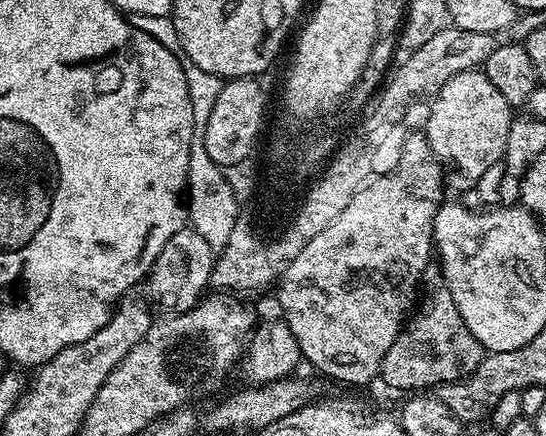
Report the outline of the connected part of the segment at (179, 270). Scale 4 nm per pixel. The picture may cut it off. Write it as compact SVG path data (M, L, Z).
M189 225L181 228L163 245L159 257L153 262L153 267L148 273L149 295L147 299L150 304L158 303L165 313L176 313L178 311L189 311L206 294L212 277L215 253L207 241Z

